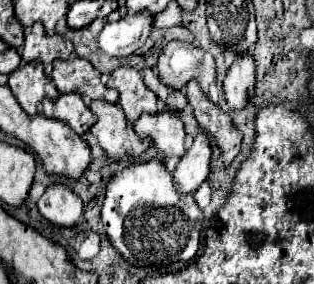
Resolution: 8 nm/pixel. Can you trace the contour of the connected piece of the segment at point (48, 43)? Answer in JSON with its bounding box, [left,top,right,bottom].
[20,24,72,74]

